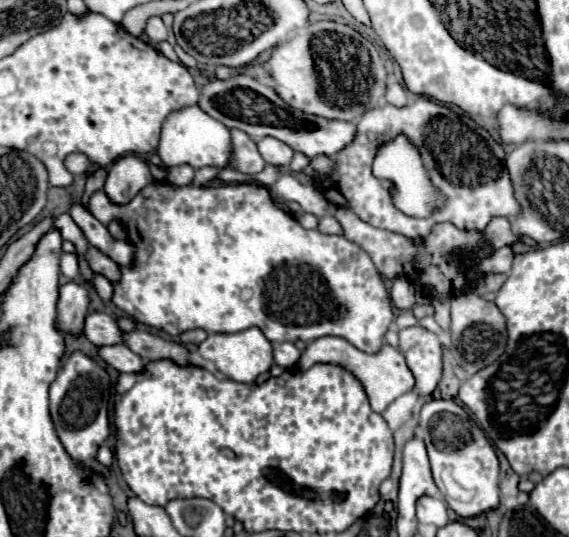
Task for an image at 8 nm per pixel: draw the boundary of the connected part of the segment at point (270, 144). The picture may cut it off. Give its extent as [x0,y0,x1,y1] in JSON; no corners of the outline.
[256,138,294,166]

